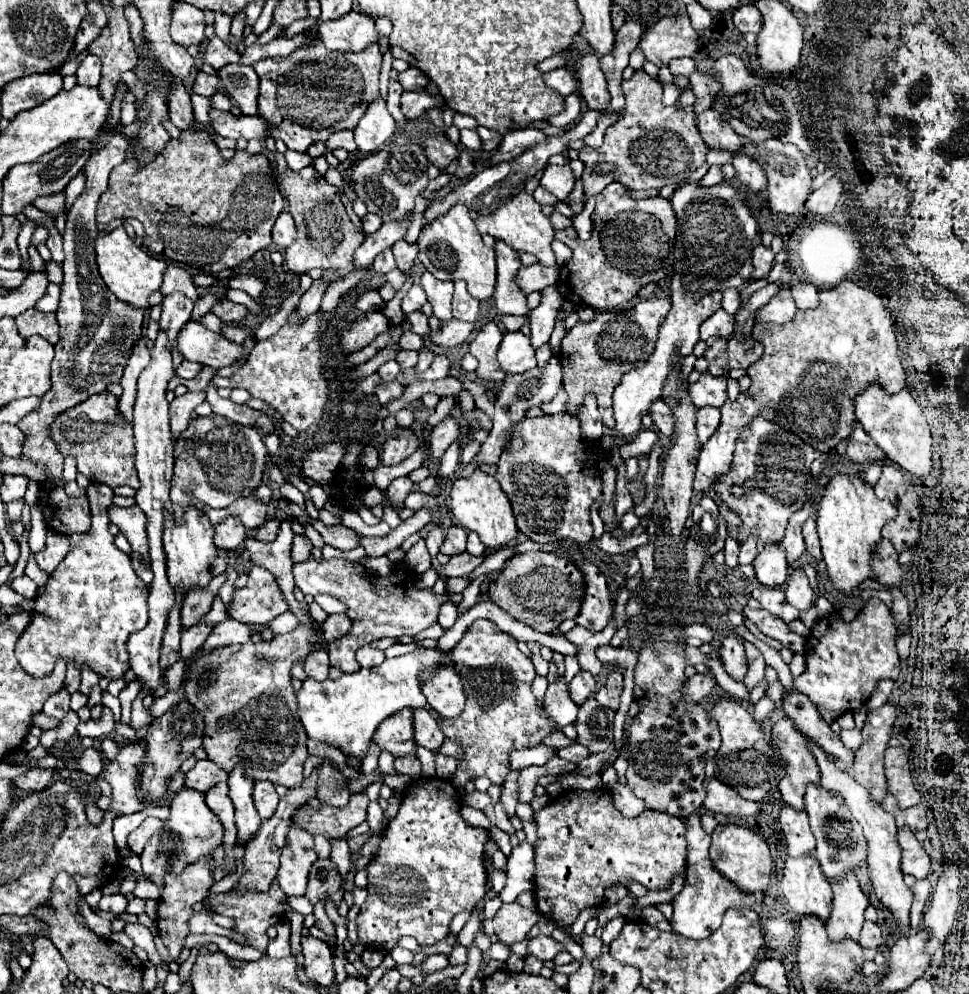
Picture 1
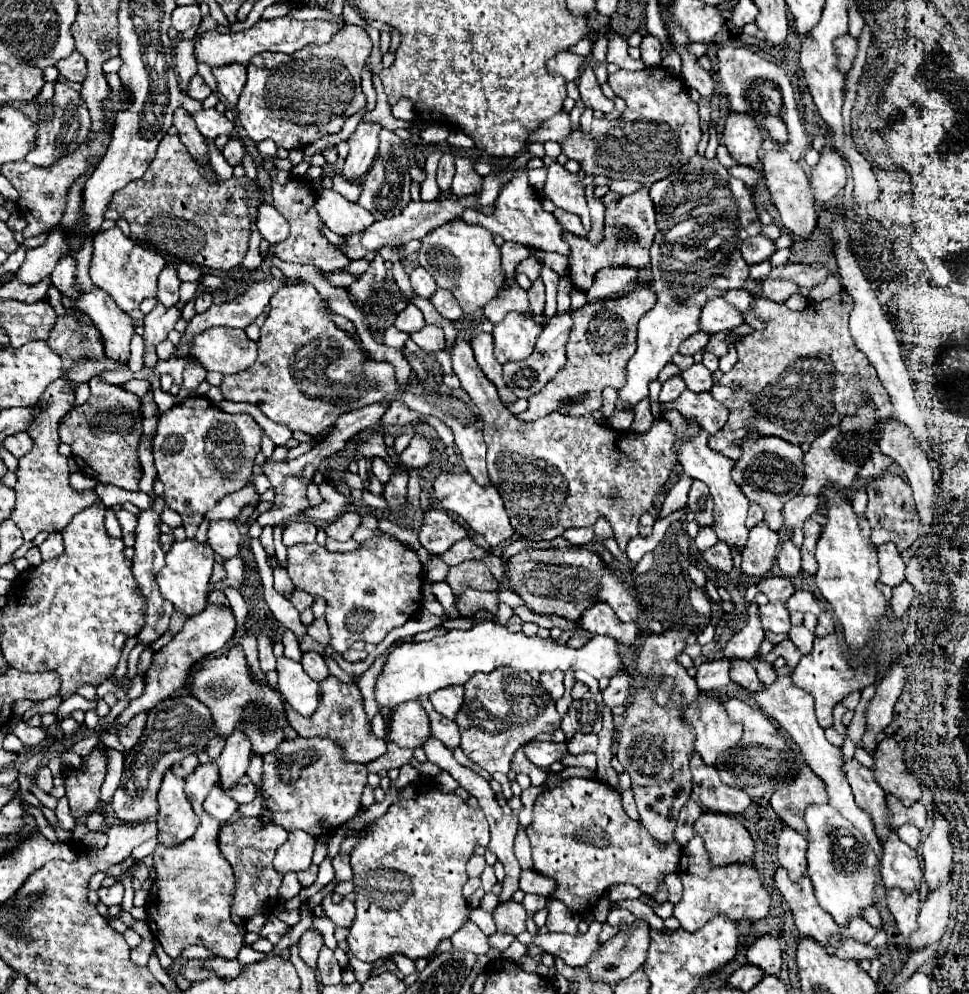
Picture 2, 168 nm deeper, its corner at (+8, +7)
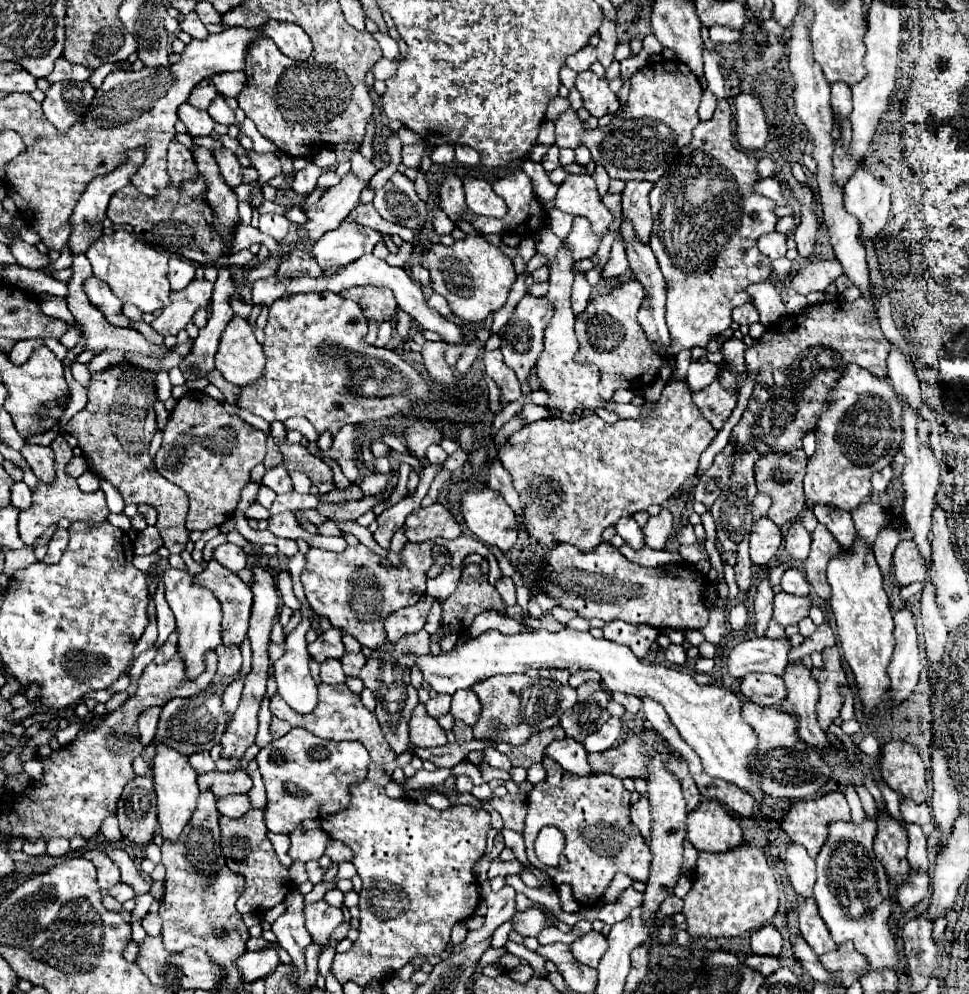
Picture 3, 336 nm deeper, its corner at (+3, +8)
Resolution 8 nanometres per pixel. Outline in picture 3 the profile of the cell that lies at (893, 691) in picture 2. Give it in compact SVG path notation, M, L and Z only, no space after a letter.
M905 604L901 610L895 612L895 652L891 658L891 664L887 668L891 678L891 698L889 702L899 704L905 700L915 684L919 682L919 648L917 648L917 630L915 630L915 618L911 608Z

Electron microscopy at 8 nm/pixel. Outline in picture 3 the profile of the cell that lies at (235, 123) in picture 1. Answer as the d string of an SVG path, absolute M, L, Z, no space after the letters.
M187 102L181 104L181 108L177 108L177 116L187 126L187 132L191 136L209 136L215 128L215 122L207 112L199 112Z

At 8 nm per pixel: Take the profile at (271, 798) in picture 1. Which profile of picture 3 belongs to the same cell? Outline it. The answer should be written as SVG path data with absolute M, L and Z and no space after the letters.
M213 770L213 772L197 776L197 784L199 784L201 792L211 790L215 794L215 798L225 798L235 792L249 792L253 786L251 778L243 770L239 770L239 772Z

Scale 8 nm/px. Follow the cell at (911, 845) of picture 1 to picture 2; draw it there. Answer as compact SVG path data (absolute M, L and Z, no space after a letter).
M896 831L888 833L886 837L884 857L880 861L880 875L886 889L892 887L900 887L902 891L920 889L922 869L918 855L896 835Z

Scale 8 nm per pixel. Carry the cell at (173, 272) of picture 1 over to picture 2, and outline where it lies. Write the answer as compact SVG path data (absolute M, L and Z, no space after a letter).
M170 261L168 265L176 269L176 273L178 273L178 279L180 279L180 281L198 281L198 279L200 279L200 275L202 275L202 271L200 271L200 269L192 267L192 265L186 265L186 263L172 263L172 261Z

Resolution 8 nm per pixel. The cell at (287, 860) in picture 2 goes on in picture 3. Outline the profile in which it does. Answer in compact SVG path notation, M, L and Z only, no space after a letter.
M295 828L289 836L291 836L289 856L293 860L301 860L301 862L319 860L325 854L325 848L331 842L327 832L323 832L321 828L315 828L315 830Z

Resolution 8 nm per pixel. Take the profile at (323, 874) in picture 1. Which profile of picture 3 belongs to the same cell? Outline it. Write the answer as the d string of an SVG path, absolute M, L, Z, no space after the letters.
M311 860L309 864L305 864L307 866L307 876L309 876L309 882L313 882L313 884L319 884L321 880L323 880L323 874L325 874L325 870L319 866L319 862L317 860Z

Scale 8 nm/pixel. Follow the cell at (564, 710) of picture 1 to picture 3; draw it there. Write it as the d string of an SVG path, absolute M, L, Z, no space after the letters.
M541 670L539 676L541 676L541 678L557 680L557 682L561 682L561 684L567 684L567 680L569 680L571 674L569 674L569 670Z

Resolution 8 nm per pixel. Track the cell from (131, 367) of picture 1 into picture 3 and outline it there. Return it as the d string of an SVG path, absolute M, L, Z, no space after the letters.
M89 276L83 282L83 288L85 288L85 294L91 300L91 304L95 304L105 316L121 314L121 300L111 292L109 284L99 280L97 276Z

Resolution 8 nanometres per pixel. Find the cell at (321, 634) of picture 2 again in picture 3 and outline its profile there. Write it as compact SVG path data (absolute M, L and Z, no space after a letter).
M337 628L323 632L313 644L307 646L307 650L309 650L309 656L317 662L323 662L329 658L341 658L345 654L345 648L341 642L341 632Z

